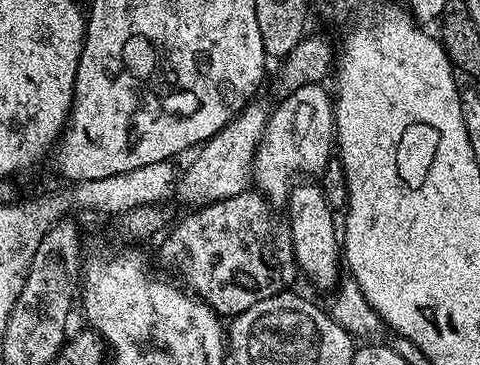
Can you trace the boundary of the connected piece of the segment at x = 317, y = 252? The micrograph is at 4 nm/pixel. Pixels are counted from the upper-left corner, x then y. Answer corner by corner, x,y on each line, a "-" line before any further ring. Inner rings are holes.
305,179
294,184
292,191
289,192
287,224
293,254
302,278
306,277
317,289
333,291
343,277
343,241
339,236
338,222
337,225
333,222
335,211
329,206
327,199
323,199
320,184
313,182
312,185
309,181
312,180

